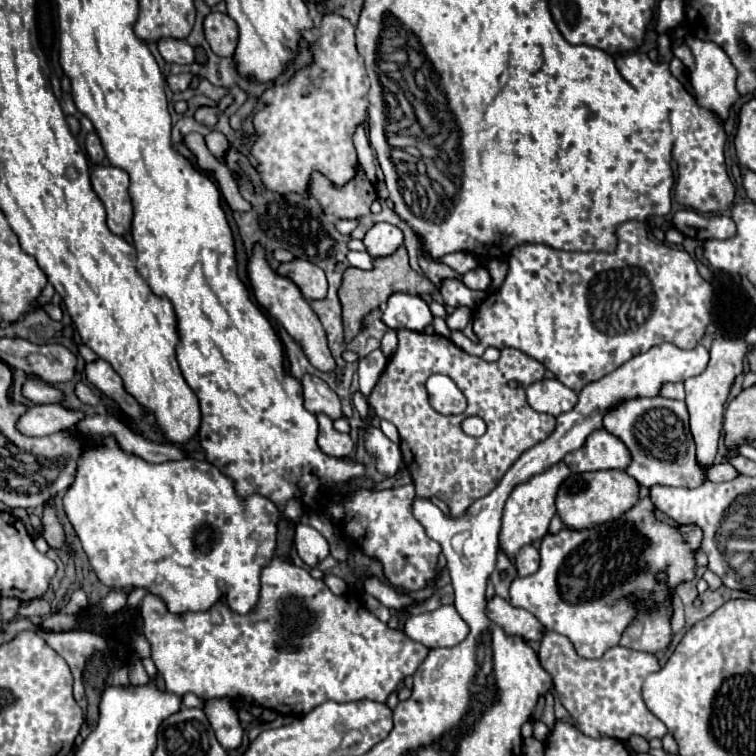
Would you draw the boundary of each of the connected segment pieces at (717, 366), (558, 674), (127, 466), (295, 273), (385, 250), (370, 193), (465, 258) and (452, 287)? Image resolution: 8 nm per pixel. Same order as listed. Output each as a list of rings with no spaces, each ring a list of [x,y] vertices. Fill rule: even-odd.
[[[717,337],[709,353],[711,353],[711,361],[707,365],[707,371],[703,371],[703,375],[697,375],[685,381],[685,393],[687,393],[685,403],[691,415],[691,433],[697,443],[697,459],[703,465],[711,465],[717,455],[717,441],[721,435],[725,403],[727,403],[733,381],[743,373],[743,359],[747,353],[747,345],[743,339]]]
[[[547,631],[541,639],[539,661],[551,673],[555,691],[563,707],[569,711],[569,715],[585,735],[613,737],[623,741],[631,735],[653,739],[667,733],[667,727],[647,709],[641,697],[645,677],[653,671],[659,671],[659,661],[655,659],[655,655],[617,645],[599,659],[583,659],[575,653],[573,643],[565,635]]]
[[[113,437],[103,439],[103,445],[83,453],[75,481],[63,497],[63,507],[103,585],[113,589],[143,587],[157,595],[167,611],[175,615],[209,611],[219,601],[239,615],[251,613],[259,601],[259,575],[275,557],[277,523],[283,519],[299,523],[303,513],[297,499],[291,499],[285,511],[279,511],[261,495],[251,495],[243,501],[237,497],[233,481],[207,461],[187,457],[159,465],[145,463],[143,459],[121,451]]]
[[[293,259],[289,263],[281,263],[277,267],[277,275],[291,279],[299,287],[301,295],[307,301],[311,301],[311,299],[323,299],[327,295],[325,273],[317,265],[313,265],[309,261]]]
[[[375,223],[365,233],[363,243],[371,257],[385,257],[403,245],[403,233],[399,227],[391,223]]]
[[[357,165],[355,177],[337,187],[321,173],[311,175],[309,193],[319,201],[323,211],[341,219],[359,219],[369,213],[371,203],[377,199],[375,185],[367,179],[361,165]]]
[[[451,253],[447,257],[441,257],[439,261],[445,263],[445,265],[449,265],[453,271],[457,271],[461,275],[467,273],[467,271],[471,271],[471,269],[475,269],[479,265],[477,257],[471,255],[471,253]]]
[[[445,279],[441,283],[439,291],[441,291],[443,299],[445,299],[445,305],[451,305],[451,307],[461,307],[461,305],[477,307],[487,297],[485,291],[467,289],[459,279]]]

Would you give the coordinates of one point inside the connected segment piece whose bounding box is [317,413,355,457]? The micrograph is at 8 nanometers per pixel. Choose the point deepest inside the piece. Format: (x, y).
(330, 440)

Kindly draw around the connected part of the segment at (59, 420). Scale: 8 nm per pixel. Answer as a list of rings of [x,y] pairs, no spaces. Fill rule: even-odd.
[[[31,405],[19,419],[17,429],[25,435],[53,435],[67,427],[73,427],[85,413],[63,405]]]

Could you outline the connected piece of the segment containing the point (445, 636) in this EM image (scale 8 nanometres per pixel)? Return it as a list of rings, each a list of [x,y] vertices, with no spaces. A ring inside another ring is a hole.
[[[441,605],[435,611],[409,617],[405,621],[405,635],[427,649],[455,647],[469,635],[469,627],[459,617],[455,605]]]

